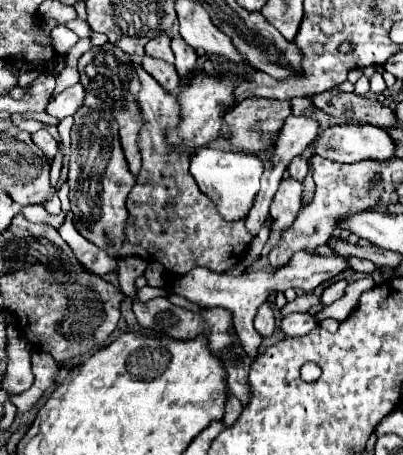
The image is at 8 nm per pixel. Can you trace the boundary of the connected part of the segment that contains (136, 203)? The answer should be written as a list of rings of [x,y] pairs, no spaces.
[[[130,58],[130,60],[134,60],[134,68],[136,68],[138,80],[142,84],[140,92],[136,94],[136,100],[138,100],[138,108],[142,108],[142,118],[146,120],[146,124],[138,138],[138,146],[140,146],[140,154],[142,154],[142,172],[136,178],[136,186],[128,194],[126,206],[128,206],[130,216],[126,220],[126,240],[124,240],[122,248],[118,248],[118,258],[140,256],[146,262],[154,260],[154,262],[160,262],[166,268],[166,272],[172,276],[184,276],[192,268],[198,268],[198,266],[222,274],[244,258],[248,244],[252,242],[252,236],[246,230],[244,220],[226,222],[218,216],[214,204],[210,204],[210,200],[206,200],[206,196],[198,190],[198,184],[194,182],[194,178],[188,172],[188,160],[182,158],[182,154],[172,152],[170,156],[166,156],[168,146],[166,146],[166,138],[164,138],[164,128],[176,124],[178,104],[174,102],[172,94],[168,94],[150,74],[144,72],[138,58]]]

